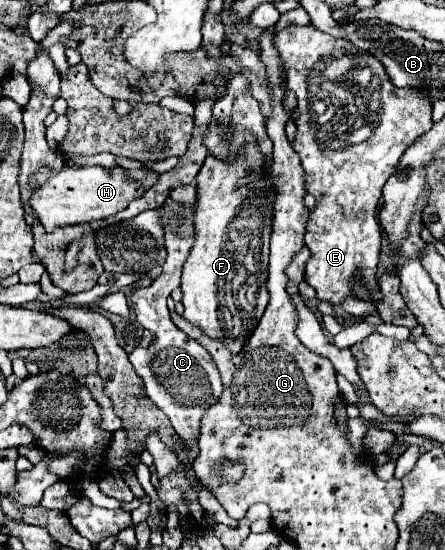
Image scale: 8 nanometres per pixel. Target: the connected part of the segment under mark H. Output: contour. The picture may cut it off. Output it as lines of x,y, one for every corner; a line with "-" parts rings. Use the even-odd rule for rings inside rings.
64,167
60,173
52,173
50,169
40,169
36,175
34,195
30,197
30,205
36,211
40,223
46,231
56,227
76,225
76,223
92,223
98,219
106,219
118,211
124,211
130,201
142,197
146,193
140,181
130,179
122,167
104,169
104,167

